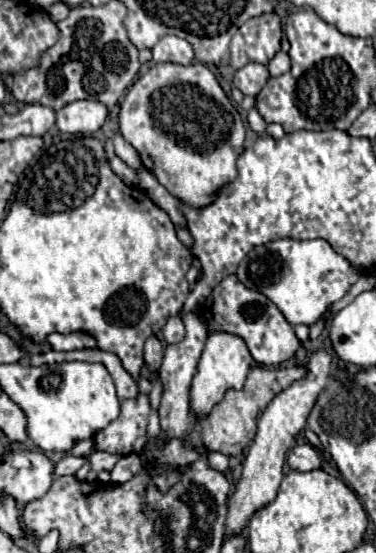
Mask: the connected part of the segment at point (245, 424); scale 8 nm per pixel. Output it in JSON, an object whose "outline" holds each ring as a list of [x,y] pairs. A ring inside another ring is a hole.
{"outline":[[[261,366],[251,368],[243,390],[239,390],[239,392],[229,390],[225,394],[223,402],[219,402],[219,406],[215,406],[215,410],[211,410],[211,414],[201,422],[201,440],[203,440],[205,448],[211,450],[211,452],[221,452],[225,456],[241,456],[245,452],[245,448],[255,438],[259,414],[267,408],[267,404],[281,390],[285,390],[289,384],[299,380],[303,374],[305,374],[305,368],[297,368],[297,366],[275,368],[275,370],[267,370],[267,368],[261,368]]]}

